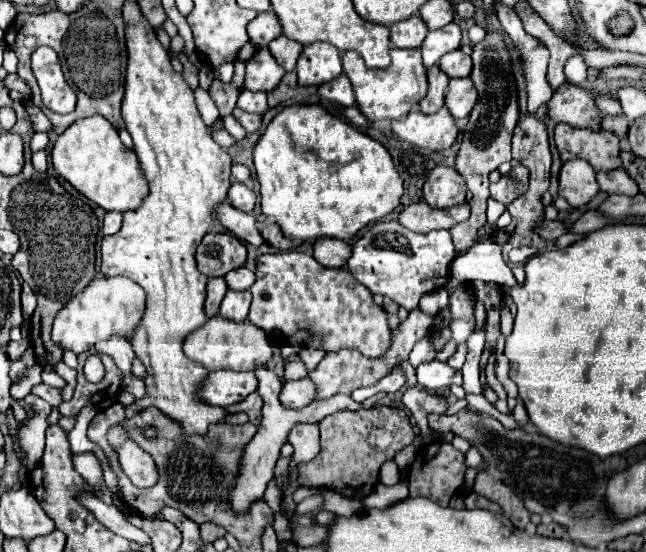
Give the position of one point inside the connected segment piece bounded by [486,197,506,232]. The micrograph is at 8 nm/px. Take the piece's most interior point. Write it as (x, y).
(494, 208)

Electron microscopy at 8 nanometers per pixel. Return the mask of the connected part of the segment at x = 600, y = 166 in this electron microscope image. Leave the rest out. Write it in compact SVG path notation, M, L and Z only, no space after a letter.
M558 124L554 130L554 142L562 162L584 158L596 172L610 172L622 166L618 138L614 134Z

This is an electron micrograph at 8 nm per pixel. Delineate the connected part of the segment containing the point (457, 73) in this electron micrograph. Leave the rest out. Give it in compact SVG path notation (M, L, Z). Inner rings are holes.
M454 50L440 58L440 68L450 78L464 78L464 76L470 76L472 72L472 60L462 50Z

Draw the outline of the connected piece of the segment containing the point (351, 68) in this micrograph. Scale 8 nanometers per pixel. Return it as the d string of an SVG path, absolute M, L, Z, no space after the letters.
M392 48L392 64L388 68L366 68L364 60L354 52L348 50L342 54L342 66L344 74L350 78L356 94L356 104L360 112L370 120L400 120L404 118L424 96L428 90L428 80L426 80L426 68L422 64L422 54L418 48Z

